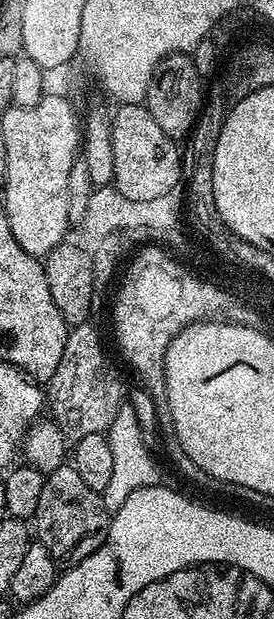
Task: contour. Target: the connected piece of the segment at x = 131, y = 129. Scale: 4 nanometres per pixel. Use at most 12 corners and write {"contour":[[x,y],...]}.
{"contour":[[145,103],[110,120],[122,192],[138,200],[174,184],[169,135]]}

